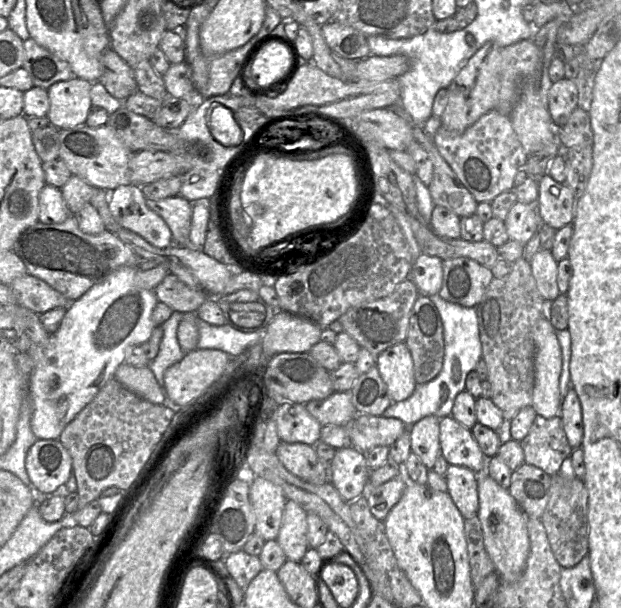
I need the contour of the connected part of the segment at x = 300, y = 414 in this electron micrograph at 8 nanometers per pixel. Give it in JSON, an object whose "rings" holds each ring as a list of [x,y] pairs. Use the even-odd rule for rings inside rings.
{"rings":[[[280,404],[276,422],[281,442],[315,446],[320,441],[322,425],[308,412],[305,404]]]}

